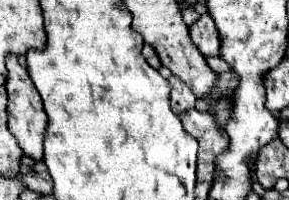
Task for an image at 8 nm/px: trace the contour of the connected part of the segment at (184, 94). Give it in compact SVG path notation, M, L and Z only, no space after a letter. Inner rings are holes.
M171 75L169 83L171 83L171 107L177 115L191 109L191 107L195 107L195 101L197 101L195 93L179 77Z

